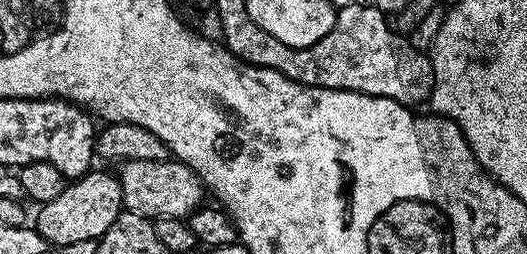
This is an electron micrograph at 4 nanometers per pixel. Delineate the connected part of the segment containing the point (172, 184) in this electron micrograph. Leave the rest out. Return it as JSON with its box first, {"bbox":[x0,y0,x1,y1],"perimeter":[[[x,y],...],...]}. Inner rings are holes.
{"bbox":[119,158,207,219],"perimeter":[[[176,158],[167,160],[126,160],[120,165],[119,179],[121,182],[121,199],[128,211],[159,219],[182,219],[188,218],[195,209],[202,207],[207,189],[187,164],[181,163]]]}

